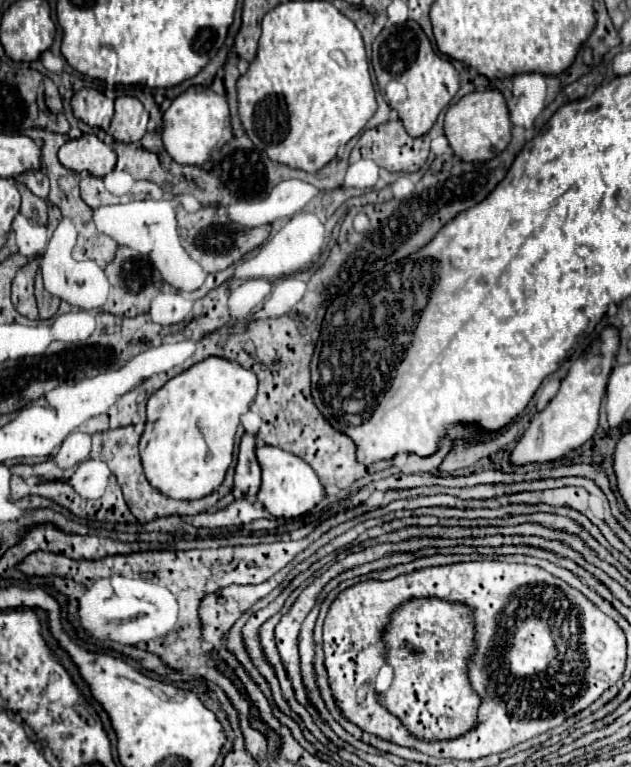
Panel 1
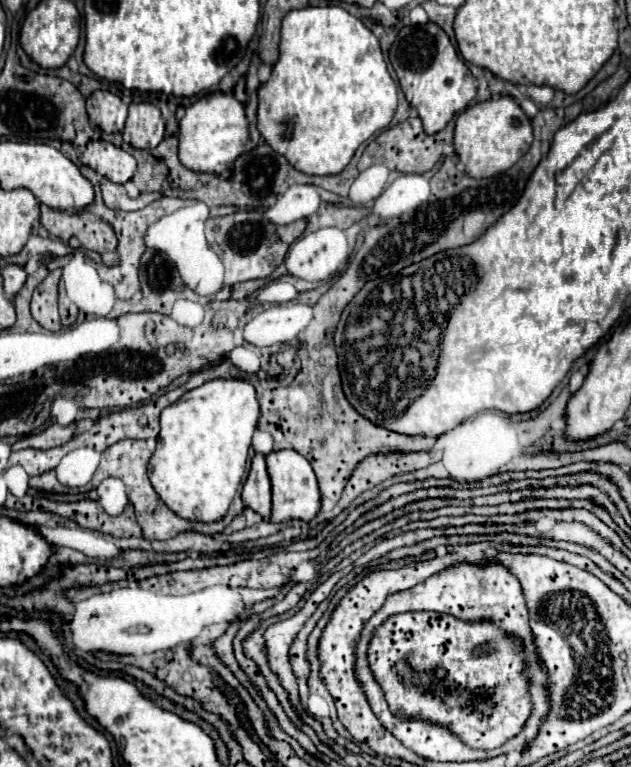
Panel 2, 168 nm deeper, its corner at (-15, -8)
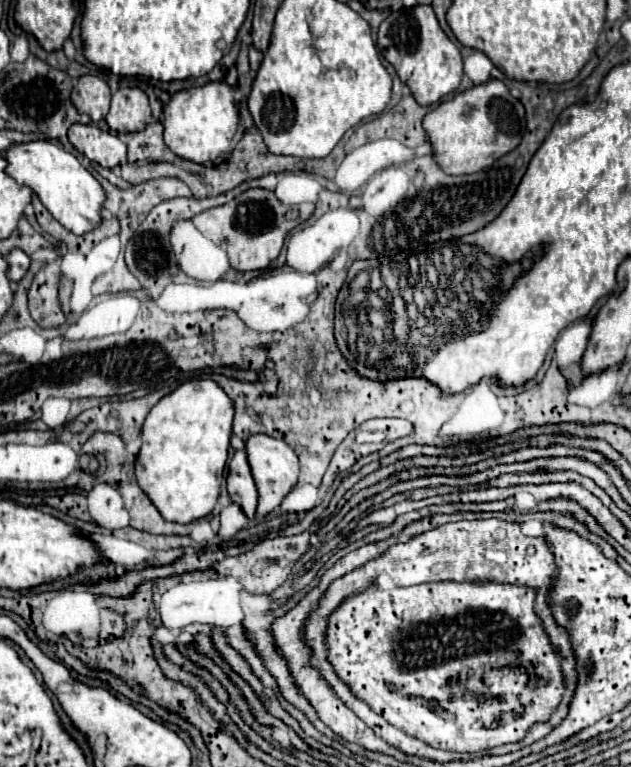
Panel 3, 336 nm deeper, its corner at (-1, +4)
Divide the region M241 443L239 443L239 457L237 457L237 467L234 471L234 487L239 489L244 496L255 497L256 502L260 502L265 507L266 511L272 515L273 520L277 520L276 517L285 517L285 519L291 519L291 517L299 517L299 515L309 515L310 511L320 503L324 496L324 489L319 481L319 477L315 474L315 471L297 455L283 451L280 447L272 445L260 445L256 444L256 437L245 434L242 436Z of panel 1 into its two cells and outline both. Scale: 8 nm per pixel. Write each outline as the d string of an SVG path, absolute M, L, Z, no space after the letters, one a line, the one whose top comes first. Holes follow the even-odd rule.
M245 434L240 442L237 467L234 471L234 487L246 497L255 497L262 483L261 466L256 456L256 437Z
M257 445L256 456L262 471L262 483L256 502L263 504L273 520L277 520L276 517L291 519L303 513L309 515L315 505L323 499L324 489L319 477L301 457L272 445Z

